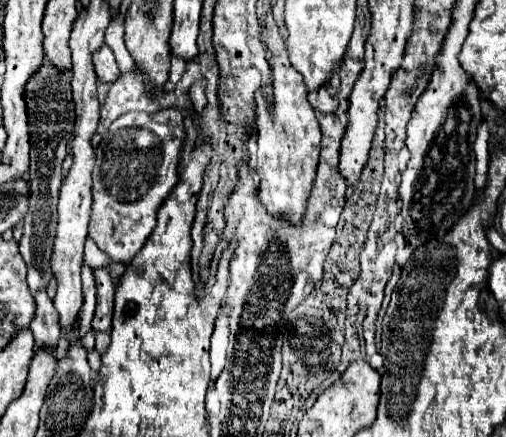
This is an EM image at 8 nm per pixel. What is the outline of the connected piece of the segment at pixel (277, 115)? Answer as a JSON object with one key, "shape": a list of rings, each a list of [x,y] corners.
{"shape":[[[272,17],[266,29],[266,45],[272,53],[272,87],[274,87],[274,107],[268,109],[262,95],[258,95],[258,163],[256,173],[260,177],[258,197],[266,211],[286,221],[288,225],[300,227],[306,213],[306,203],[310,189],[314,187],[318,155],[320,155],[320,127],[312,105],[306,99],[304,79],[288,61],[288,51],[284,39],[274,25]]]}

